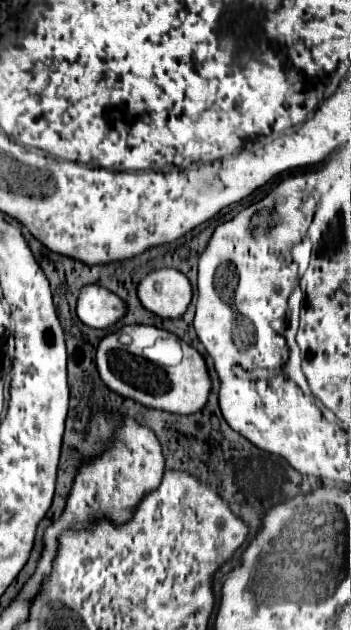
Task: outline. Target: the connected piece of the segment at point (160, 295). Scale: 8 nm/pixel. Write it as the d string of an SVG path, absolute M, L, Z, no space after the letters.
M158 269L142 279L138 297L154 315L162 319L180 319L192 301L192 287L180 271Z

